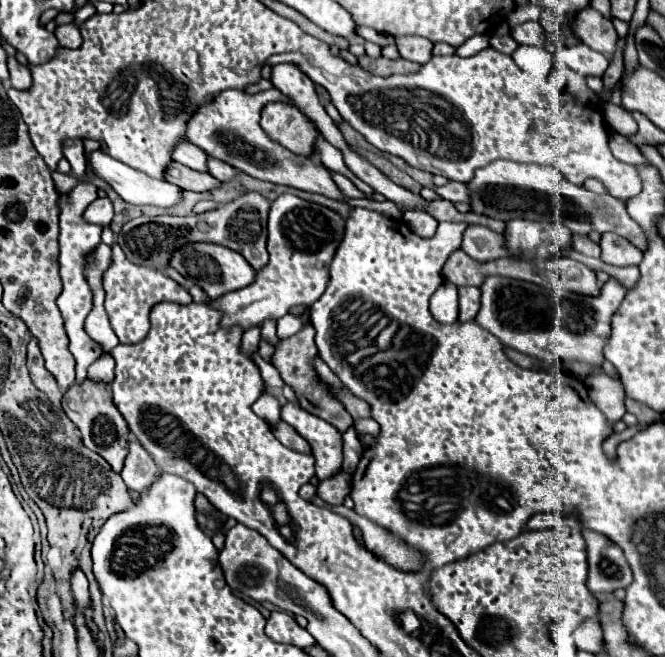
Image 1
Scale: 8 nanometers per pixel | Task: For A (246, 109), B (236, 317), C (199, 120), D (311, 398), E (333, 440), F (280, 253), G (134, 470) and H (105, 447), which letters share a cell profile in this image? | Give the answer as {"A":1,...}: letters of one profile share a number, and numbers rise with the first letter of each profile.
{"A":1,"B":2,"C":1,"D":3,"E":4,"F":2,"G":5,"H":6}

